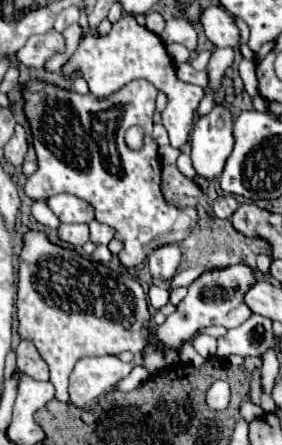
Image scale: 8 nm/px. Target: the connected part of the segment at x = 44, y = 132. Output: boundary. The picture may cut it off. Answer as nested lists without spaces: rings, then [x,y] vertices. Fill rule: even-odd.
[[[32,78],[26,84],[20,84],[20,92],[24,98],[24,116],[28,118],[32,130],[32,146],[38,156],[38,170],[28,176],[24,184],[24,192],[32,200],[46,200],[54,194],[68,192],[74,194],[88,204],[92,204],[96,220],[110,226],[114,230],[114,238],[124,244],[118,252],[122,266],[136,268],[140,266],[156,248],[166,244],[182,242],[198,222],[196,208],[186,206],[178,208],[164,200],[160,192],[160,156],[158,144],[150,136],[152,134],[152,114],[156,112],[156,96],[158,90],[148,80],[132,80],[108,98],[96,98],[94,94],[78,94],[74,90],[64,90],[52,82],[44,82],[42,78]],[[140,124],[146,130],[146,144],[140,152],[128,150],[124,146],[126,126]]]

